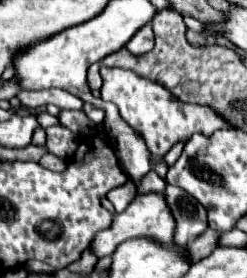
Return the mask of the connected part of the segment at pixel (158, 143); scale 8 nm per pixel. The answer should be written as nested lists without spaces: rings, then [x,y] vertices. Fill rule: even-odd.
[[[102,67],[100,69],[104,85],[102,85],[102,101],[116,103],[122,119],[144,137],[154,159],[168,153],[168,149],[178,141],[188,141],[194,133],[212,135],[218,129],[228,127],[228,123],[210,107],[190,105],[176,99],[164,85],[144,79],[128,69],[118,67]]]

